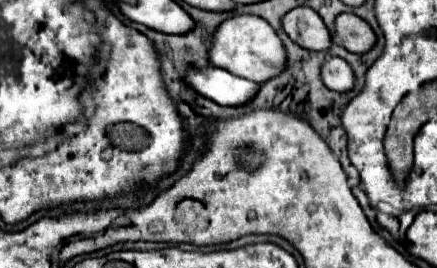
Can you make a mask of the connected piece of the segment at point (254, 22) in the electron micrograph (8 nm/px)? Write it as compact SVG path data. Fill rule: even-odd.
M232 16L218 26L214 34L214 42L210 48L210 62L212 66L224 68L234 76L252 80L252 82L268 82L280 76L286 68L286 48L278 38L276 30L266 24L258 16Z

